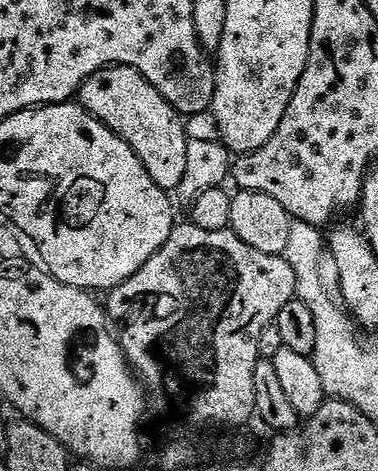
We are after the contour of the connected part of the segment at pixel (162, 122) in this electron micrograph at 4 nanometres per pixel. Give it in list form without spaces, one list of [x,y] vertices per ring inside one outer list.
[[[110,66],[106,70],[96,72],[89,78],[85,84],[82,85],[80,91],[80,105],[86,109],[86,113],[91,114],[92,117],[103,122],[108,129],[118,138],[122,138],[128,145],[136,152],[136,156],[144,164],[144,168],[152,176],[152,180],[156,180],[159,191],[162,192],[174,192],[177,191],[181,180],[184,179],[184,170],[187,167],[187,151],[188,151],[188,133],[186,134],[186,126],[184,123],[183,115],[178,114],[173,108],[172,104],[168,104],[168,100],[164,100],[164,96],[160,96],[160,92],[156,92],[156,88],[152,88],[152,84],[148,84],[148,80],[138,70],[134,70],[130,66]]]

